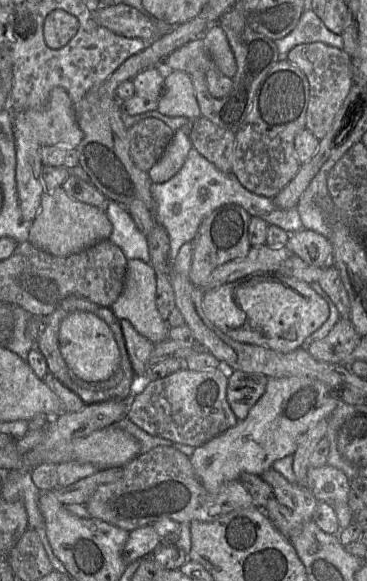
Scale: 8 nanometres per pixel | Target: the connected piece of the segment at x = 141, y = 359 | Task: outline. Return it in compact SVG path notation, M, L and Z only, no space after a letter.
M119 320L125 339L126 349L130 356L132 369L136 378L136 387L147 381L148 358L155 347L150 340L137 332L128 320Z

